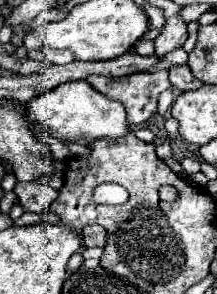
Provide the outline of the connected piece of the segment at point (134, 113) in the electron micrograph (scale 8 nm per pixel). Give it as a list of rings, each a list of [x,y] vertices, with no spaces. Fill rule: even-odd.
[[[176,48],[174,52],[170,52],[170,56],[163,56],[159,62],[154,66],[150,72],[142,72],[142,74],[130,74],[126,78],[106,78],[106,76],[88,76],[86,82],[90,82],[90,86],[94,86],[98,92],[102,92],[104,96],[112,98],[112,100],[118,100],[126,106],[126,112],[128,112],[128,120],[130,120],[130,126],[140,126],[144,124],[146,120],[150,120],[150,116],[156,112],[156,102],[158,102],[158,96],[170,88],[170,82],[168,82],[168,68],[174,66],[174,64],[186,64],[188,56],[186,56],[186,50],[184,48]]]

